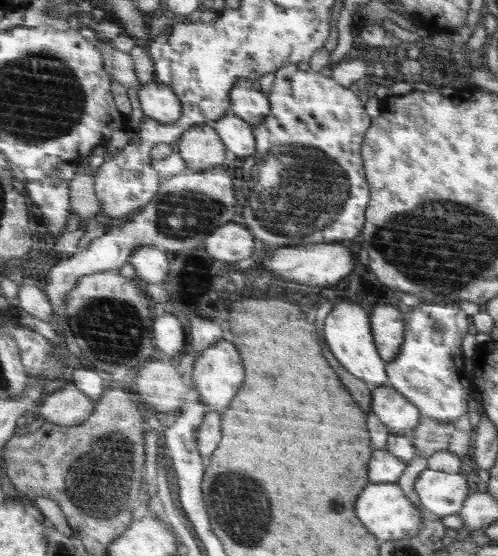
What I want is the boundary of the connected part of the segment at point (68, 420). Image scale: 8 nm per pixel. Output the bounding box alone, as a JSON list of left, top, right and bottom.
[37,383,97,426]

